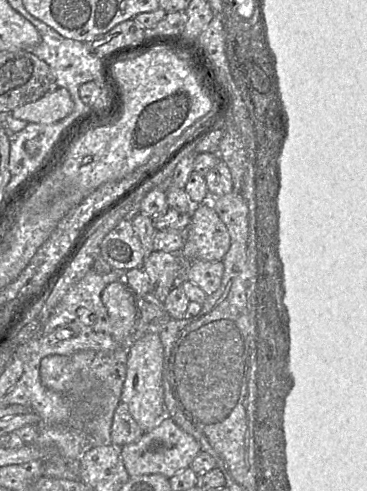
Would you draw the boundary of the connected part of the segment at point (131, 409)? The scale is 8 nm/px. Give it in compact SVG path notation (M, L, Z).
M148 333L128 347L126 378L120 402L145 432L153 430L167 417L163 394L163 346L158 333Z

